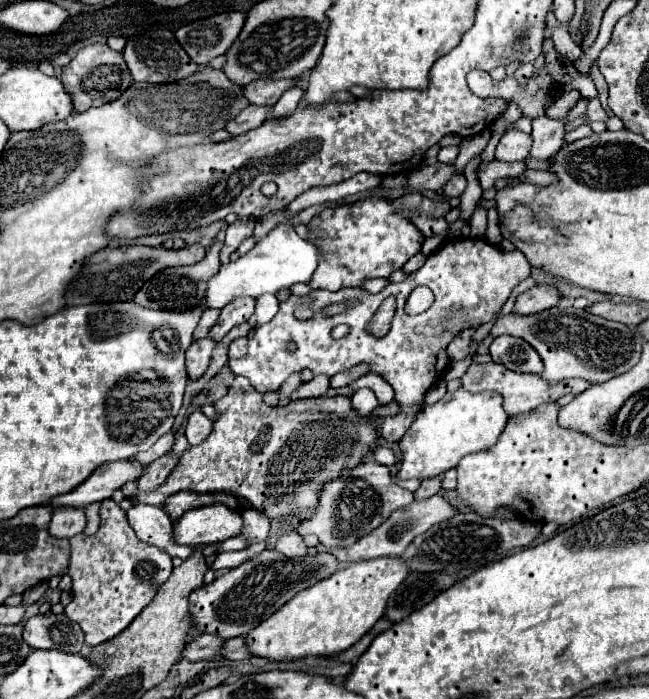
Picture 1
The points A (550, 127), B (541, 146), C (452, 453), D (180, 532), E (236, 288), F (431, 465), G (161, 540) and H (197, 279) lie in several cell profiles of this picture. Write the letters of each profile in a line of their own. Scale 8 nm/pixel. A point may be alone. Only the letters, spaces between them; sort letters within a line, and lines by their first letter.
A B
C F
D
E
G
H

